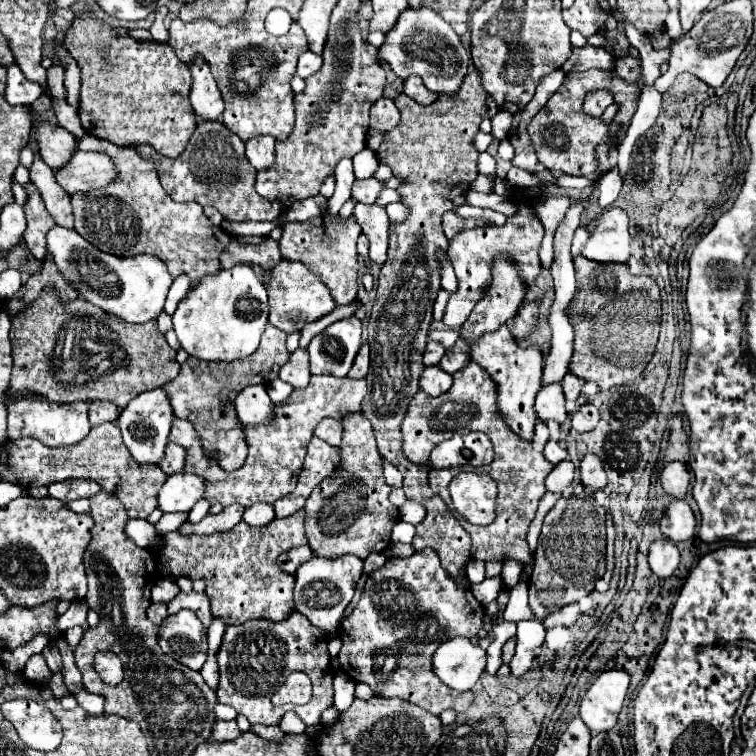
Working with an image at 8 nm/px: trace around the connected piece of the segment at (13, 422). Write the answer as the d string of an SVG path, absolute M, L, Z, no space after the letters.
M16 399L16 403L8 403L8 439L20 439L20 437L34 437L42 441L48 447L62 447L72 445L84 439L90 431L88 421L88 403L76 401L76 403L52 403L48 399Z

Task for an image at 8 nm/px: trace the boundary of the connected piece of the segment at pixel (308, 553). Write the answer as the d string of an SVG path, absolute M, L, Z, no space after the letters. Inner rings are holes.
M300 545L300 547L296 547L296 549L290 549L290 551L282 553L282 555L278 557L278 565L280 565L280 569L286 571L286 573L296 573L296 569L298 569L302 563L306 563L308 559L312 559L312 557L314 557L314 555L312 555L312 549L310 549L308 545Z

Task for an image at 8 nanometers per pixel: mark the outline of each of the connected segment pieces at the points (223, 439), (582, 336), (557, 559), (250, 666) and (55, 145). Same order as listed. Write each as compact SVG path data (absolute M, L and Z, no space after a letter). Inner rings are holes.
M266 325L266 331L262 335L260 347L246 359L230 361L230 363L216 363L216 361L200 361L196 357L188 357L182 363L182 369L176 379L164 385L164 391L168 399L172 401L174 415L180 419L188 419L198 435L200 443L204 447L204 453L210 459L216 459L224 471L234 471L244 465L244 459L248 455L244 433L240 431L240 423L234 411L234 399L236 395L252 385L252 383L270 383L278 377L280 367L288 361L290 353L286 349L286 333L276 329L274 325Z
M578 255L578 257L574 257L574 265L576 265L576 295L574 295L572 303L568 305L568 319L570 319L572 327L574 327L574 339L578 339L578 341L574 345L574 359L570 361L570 373L574 373L580 379L582 379L582 373L594 373L592 381L596 381L600 389L612 389L612 387L620 387L620 385L630 385L634 379L640 377L640 373L644 371L644 367L648 365L648 361L652 359L654 349L656 349L658 331L660 331L660 289L658 289L656 281L650 279L650 277L630 275L628 267L624 263L596 263L596 261L588 261L586 257Z
M562 497L556 501L556 505L548 511L542 533L538 539L536 549L536 565L534 573L530 577L530 609L538 619L546 619L556 609L578 601L584 595L590 595L594 589L594 581L604 575L604 555L606 555L606 531L604 531L604 519L606 511L600 507L592 497L580 499L580 497Z
M294 611L286 621L280 623L252 619L242 625L228 625L222 639L222 647L218 651L218 667L218 701L246 715L252 725L278 725L286 711L298 713L298 717L306 725L318 725L322 711L332 705L334 671L330 667L328 655L328 633L320 631L318 627L312 627L312 623L308 623L308 619L304 619L304 615L300 615L298 611ZM294 671L302 671L312 679L314 699L302 707L274 707L270 703L270 697Z
M32 107L30 109L30 119L32 119L32 127L34 127L34 139L38 143L38 151L40 157L52 167L64 167L64 163L68 163L68 159L74 153L76 147L76 137L72 133L68 133L64 127L60 125L52 125L46 119L40 119Z

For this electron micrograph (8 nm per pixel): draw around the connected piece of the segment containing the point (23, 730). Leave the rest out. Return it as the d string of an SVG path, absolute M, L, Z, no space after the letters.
M26 699L6 701L1 707L3 716L12 721L18 735L30 737L30 747L52 751L62 741L60 721L45 706Z

